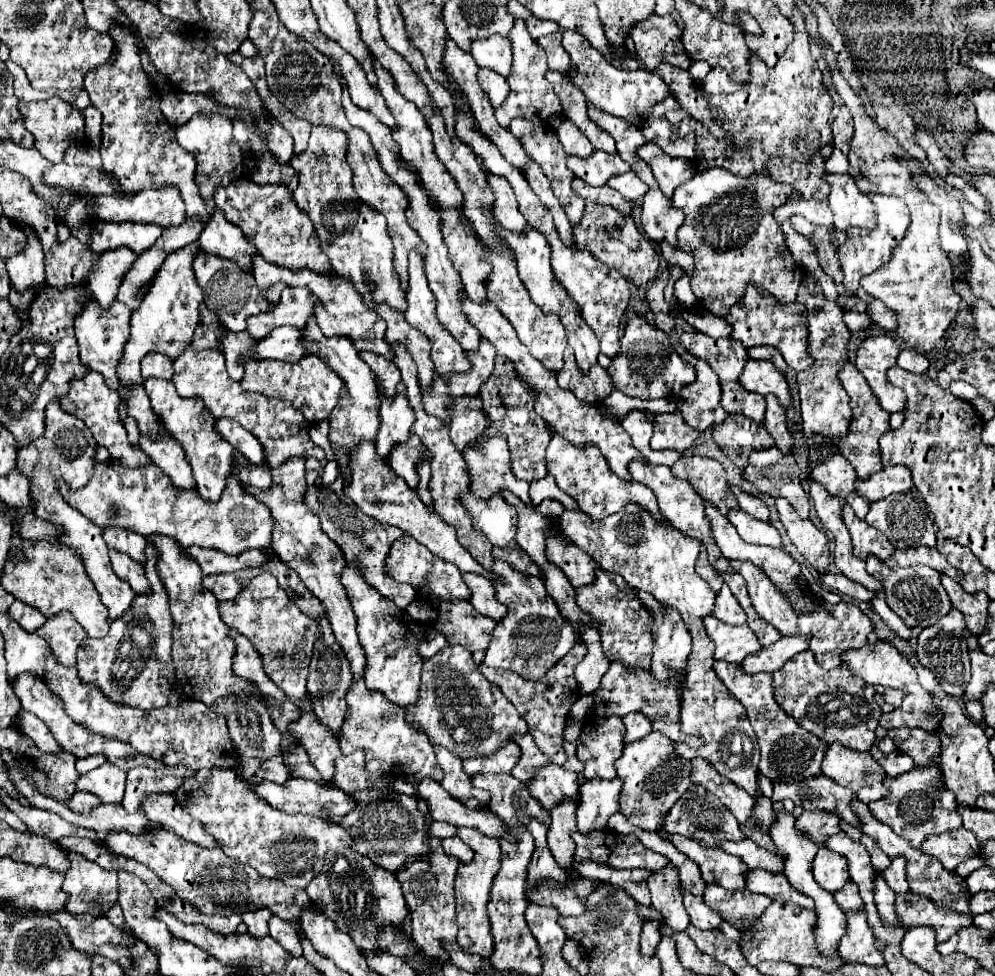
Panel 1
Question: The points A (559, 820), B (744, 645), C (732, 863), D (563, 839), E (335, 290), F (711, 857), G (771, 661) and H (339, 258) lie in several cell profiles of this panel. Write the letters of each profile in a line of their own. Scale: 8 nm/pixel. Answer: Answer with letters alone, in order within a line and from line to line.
A D
B
C F
E
G
H

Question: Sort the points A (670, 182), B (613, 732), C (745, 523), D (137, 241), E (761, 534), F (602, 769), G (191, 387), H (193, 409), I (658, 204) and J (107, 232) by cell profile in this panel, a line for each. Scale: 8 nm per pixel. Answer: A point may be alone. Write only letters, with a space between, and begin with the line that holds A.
A
B F
C E
D J
G
H
I

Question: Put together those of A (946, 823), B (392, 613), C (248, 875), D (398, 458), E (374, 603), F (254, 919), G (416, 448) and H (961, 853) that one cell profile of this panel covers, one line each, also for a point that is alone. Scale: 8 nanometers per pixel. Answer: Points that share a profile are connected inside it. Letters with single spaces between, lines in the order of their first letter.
A
B E
C
D G
F
H

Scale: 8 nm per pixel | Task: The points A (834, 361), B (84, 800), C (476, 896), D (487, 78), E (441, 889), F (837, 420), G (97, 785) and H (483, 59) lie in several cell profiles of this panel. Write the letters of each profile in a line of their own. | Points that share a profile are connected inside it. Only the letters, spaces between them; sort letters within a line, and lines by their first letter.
A F
B
C
D
E
G
H

